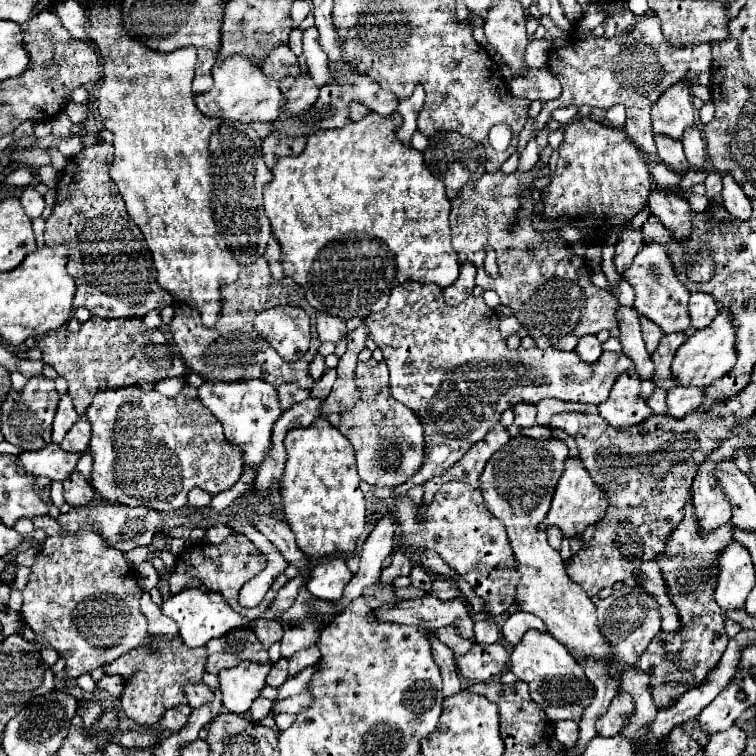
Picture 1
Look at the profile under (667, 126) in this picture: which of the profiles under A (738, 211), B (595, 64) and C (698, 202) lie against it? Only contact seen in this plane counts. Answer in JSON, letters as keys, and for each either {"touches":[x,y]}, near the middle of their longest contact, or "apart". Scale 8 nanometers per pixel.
{"A":"apart","B":{"touches":[658,100]},"C":"apart"}

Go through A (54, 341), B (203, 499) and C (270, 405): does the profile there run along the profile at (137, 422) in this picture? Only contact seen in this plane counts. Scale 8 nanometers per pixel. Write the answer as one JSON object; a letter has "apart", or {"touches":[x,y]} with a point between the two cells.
{"A":{"touches":[108,390]},"B":{"touches":[197,488]},"C":{"touches":[228,440]}}

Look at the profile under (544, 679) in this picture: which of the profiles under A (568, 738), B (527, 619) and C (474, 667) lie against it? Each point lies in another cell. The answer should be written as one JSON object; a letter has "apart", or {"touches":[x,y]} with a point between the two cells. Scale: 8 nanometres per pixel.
{"A":{"touches":[567,719]},"B":{"touches":[525,633]},"C":{"touches":[508,658]}}

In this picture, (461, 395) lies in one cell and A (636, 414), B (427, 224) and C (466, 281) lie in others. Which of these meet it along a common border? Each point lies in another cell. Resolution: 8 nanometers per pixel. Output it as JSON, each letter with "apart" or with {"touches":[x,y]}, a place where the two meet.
{"A":{"touches":[613,386]},"B":{"touches":[400,284]},"C":{"touches":[450,304]}}

